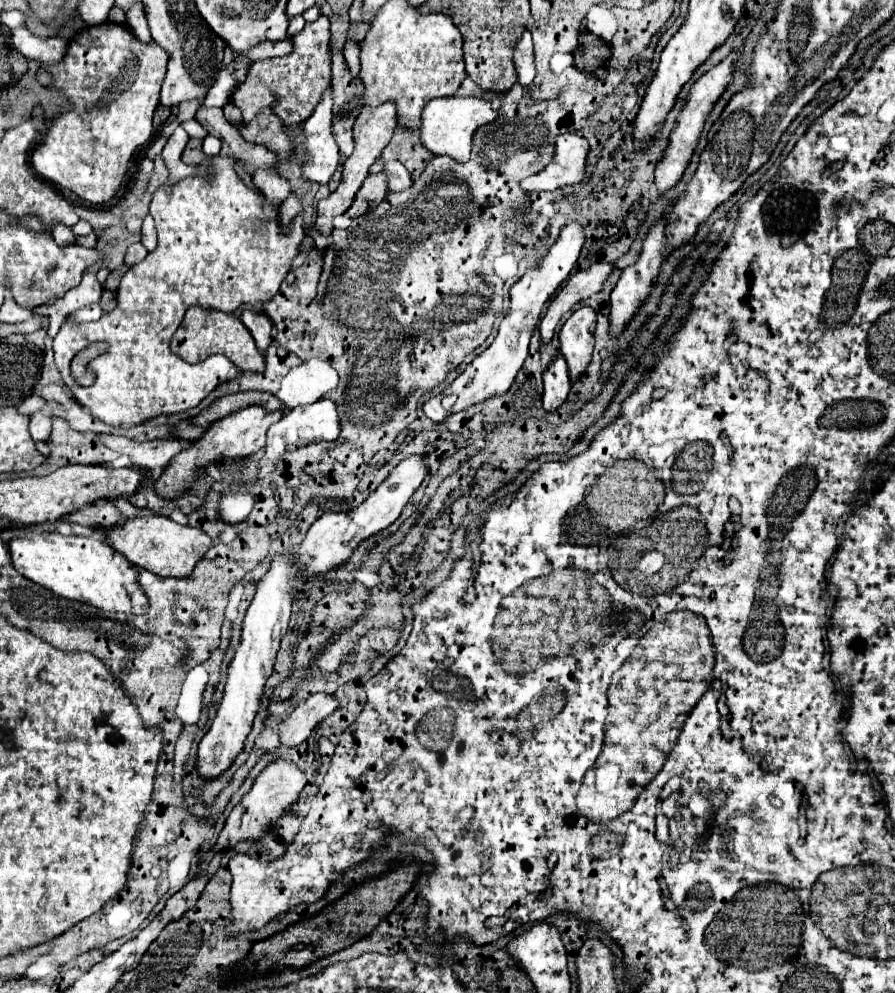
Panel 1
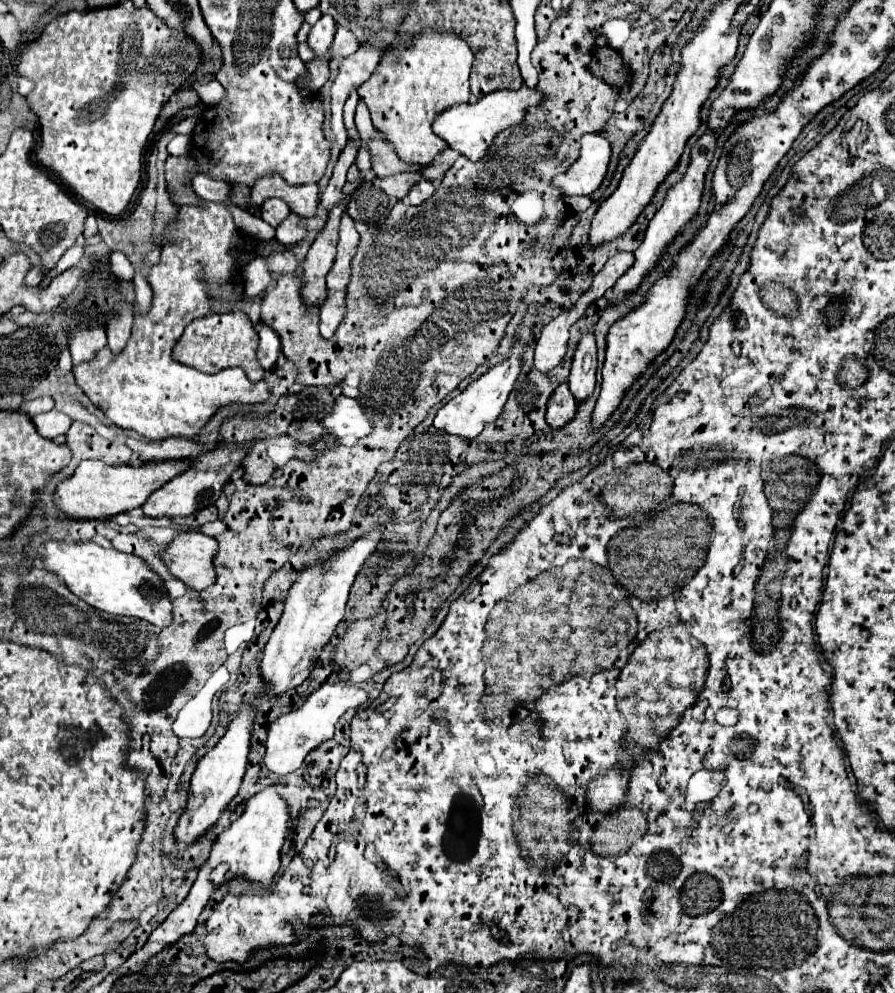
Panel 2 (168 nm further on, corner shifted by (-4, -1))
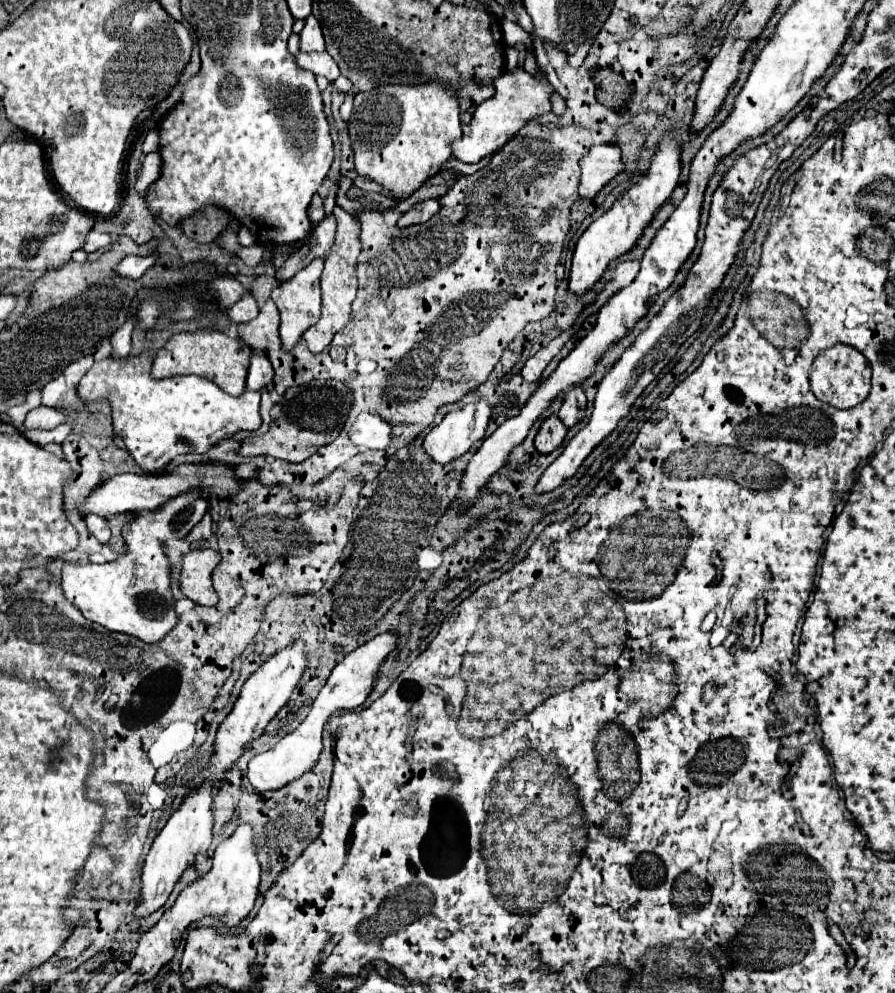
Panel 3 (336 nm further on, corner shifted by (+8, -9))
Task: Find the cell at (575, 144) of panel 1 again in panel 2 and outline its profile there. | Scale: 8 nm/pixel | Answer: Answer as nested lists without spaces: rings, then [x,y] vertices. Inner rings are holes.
[[[586,134],[582,138],[580,158],[570,166],[570,170],[554,178],[554,186],[566,196],[592,194],[606,176],[610,154],[612,144],[602,134]]]

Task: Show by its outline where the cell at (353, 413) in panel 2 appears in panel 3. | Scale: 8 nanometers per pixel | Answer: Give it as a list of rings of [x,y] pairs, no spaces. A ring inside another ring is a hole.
[[[358,414],[350,426],[348,436],[362,448],[382,450],[390,442],[390,426],[376,414]]]

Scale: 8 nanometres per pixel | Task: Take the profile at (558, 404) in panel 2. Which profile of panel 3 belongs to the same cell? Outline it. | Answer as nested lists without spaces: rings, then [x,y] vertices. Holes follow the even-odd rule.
[[[552,414],[550,418],[546,418],[542,422],[542,426],[540,426],[538,434],[536,434],[536,440],[534,440],[536,450],[540,454],[548,454],[548,452],[556,450],[562,444],[566,432],[568,432],[568,428],[560,422],[560,418],[556,414]]]

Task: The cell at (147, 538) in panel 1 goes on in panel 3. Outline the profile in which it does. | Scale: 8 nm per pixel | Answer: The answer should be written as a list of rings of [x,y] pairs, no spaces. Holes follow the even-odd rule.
[[[200,548],[188,554],[182,554],[182,570],[180,570],[180,588],[186,598],[200,606],[214,606],[218,596],[212,588],[210,574],[220,562],[220,554],[216,550]]]

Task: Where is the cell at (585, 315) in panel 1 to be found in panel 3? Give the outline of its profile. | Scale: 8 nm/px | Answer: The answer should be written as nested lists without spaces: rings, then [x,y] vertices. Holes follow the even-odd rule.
[[[570,386],[566,390],[566,396],[562,400],[558,416],[570,428],[578,420],[582,420],[584,414],[586,414],[586,396],[584,396],[584,390],[582,390],[582,386]]]

